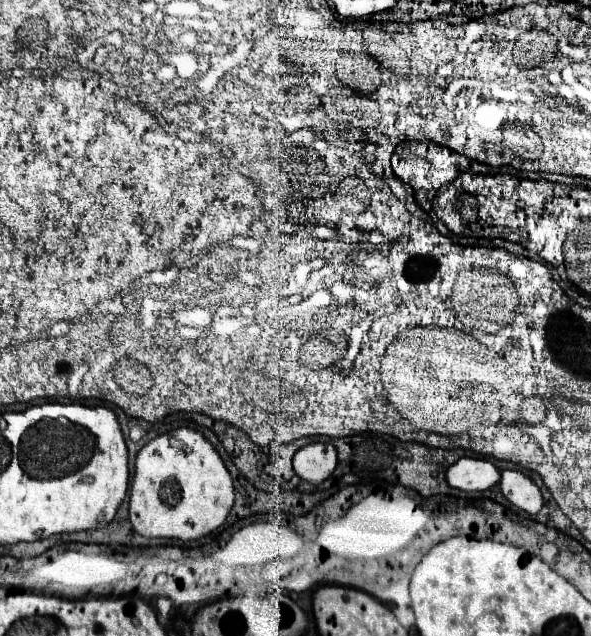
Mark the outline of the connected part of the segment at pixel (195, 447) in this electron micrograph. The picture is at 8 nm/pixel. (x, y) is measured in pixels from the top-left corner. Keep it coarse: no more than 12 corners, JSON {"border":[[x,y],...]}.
{"border":[[201,432],[135,458],[129,520],[147,538],[197,540],[235,500]]}

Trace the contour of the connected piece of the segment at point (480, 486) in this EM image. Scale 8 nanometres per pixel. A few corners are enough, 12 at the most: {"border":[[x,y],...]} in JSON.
{"border":[[459,458],[445,478],[451,488],[475,492],[499,484],[487,460]]}

